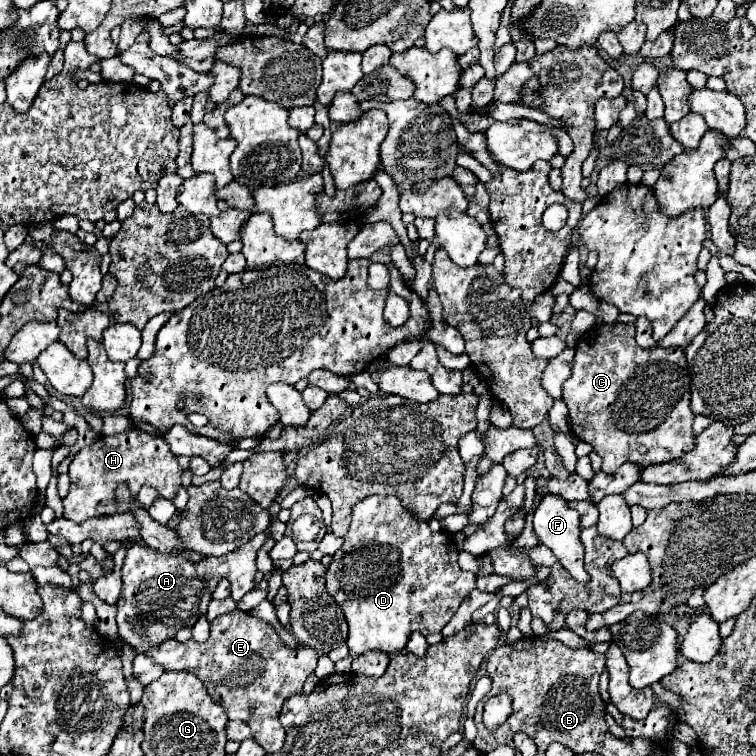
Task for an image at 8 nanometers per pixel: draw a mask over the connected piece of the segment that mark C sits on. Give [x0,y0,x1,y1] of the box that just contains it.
[562,324,694,474]

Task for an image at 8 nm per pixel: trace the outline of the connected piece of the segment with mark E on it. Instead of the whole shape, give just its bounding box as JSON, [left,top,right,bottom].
[148,610,318,752]

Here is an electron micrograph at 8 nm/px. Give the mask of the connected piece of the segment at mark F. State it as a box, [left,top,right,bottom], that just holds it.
[534,494,590,582]

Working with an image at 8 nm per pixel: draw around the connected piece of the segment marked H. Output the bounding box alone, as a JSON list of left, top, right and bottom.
[62,428,182,524]

